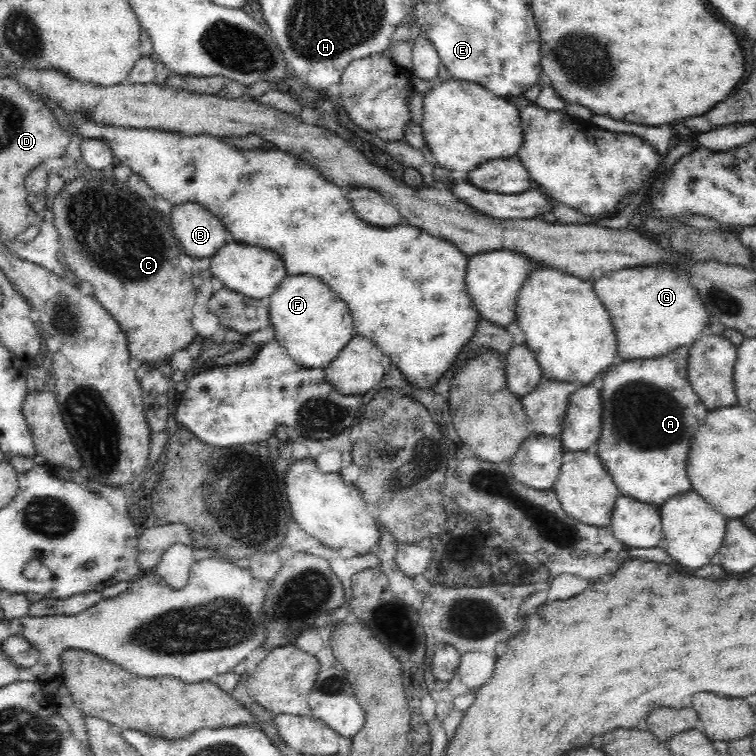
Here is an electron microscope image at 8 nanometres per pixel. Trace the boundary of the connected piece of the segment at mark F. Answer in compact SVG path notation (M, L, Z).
M286 275L269 297L269 317L275 329L275 340L286 350L290 359L302 367L326 368L356 335L348 305L318 277Z

